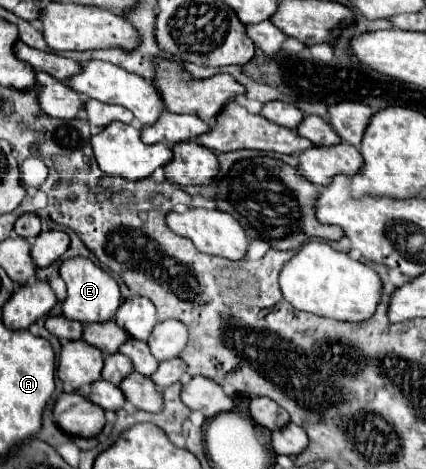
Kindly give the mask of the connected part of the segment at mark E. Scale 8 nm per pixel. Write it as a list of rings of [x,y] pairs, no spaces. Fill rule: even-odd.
[[[74,257],[74,259],[66,259],[60,265],[60,277],[66,281],[66,287],[68,287],[68,297],[62,303],[64,317],[76,319],[80,323],[106,323],[114,319],[122,303],[120,289],[118,289],[118,283],[104,269],[100,269],[98,265],[94,265],[84,257]]]

